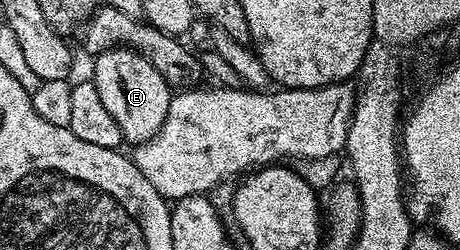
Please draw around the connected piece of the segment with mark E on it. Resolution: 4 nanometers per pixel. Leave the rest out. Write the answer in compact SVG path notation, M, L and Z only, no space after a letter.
M110 48L93 57L92 63L92 79L100 94L100 102L104 102L108 114L112 114L112 118L116 120L116 126L120 126L123 141L127 145L137 146L151 140L160 130L160 126L164 126L164 118L168 118L172 89L166 79L156 70L156 66L152 66L152 62L145 60L141 52L132 48Z

